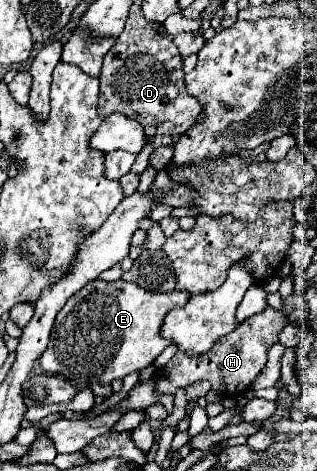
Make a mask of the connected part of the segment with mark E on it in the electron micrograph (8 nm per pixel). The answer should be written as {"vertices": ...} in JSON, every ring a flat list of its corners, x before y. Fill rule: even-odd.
{"vertices":[[94,279,74,293,56,315,50,343,40,357,40,367,50,375,68,375,68,381,76,389,84,389,88,383,110,385,114,379,124,379,148,367,168,347,168,341,160,337,160,325,166,313,186,305,188,297,188,293,180,291,148,293,136,283,122,279]]}

